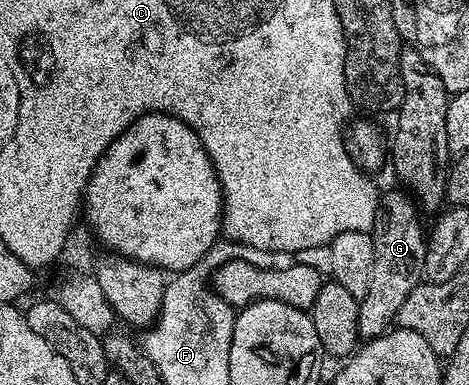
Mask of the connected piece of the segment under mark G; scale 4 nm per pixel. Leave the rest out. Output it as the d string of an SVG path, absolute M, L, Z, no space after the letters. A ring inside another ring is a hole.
M407 191L384 192L380 197L380 211L371 230L374 242L374 270L370 270L370 290L360 298L358 330L361 341L367 342L376 336L383 336L393 327L402 302L424 280L426 262L426 228L420 225L421 209Z

